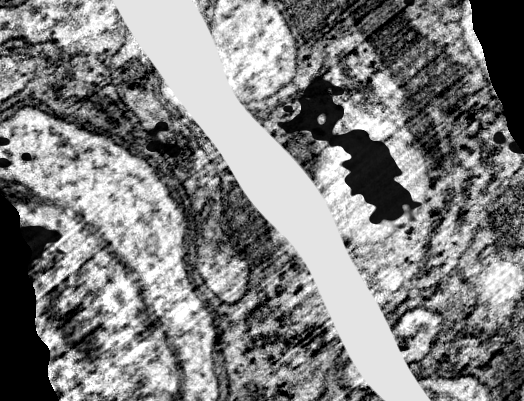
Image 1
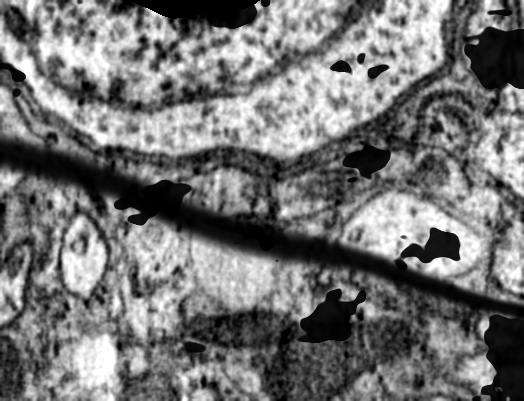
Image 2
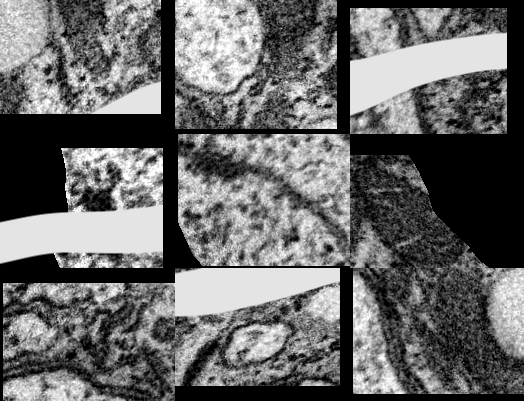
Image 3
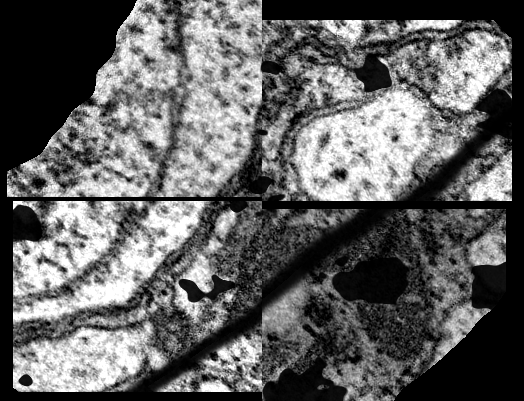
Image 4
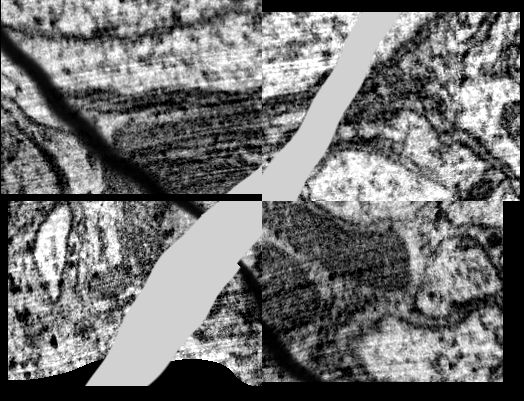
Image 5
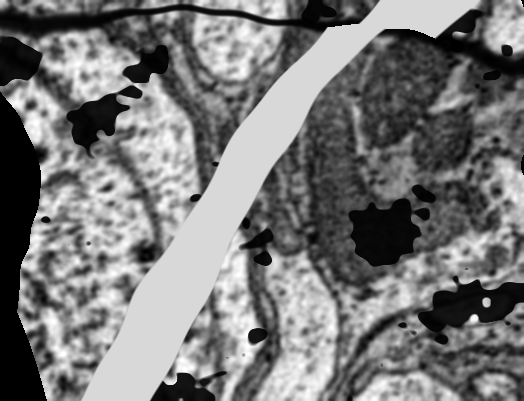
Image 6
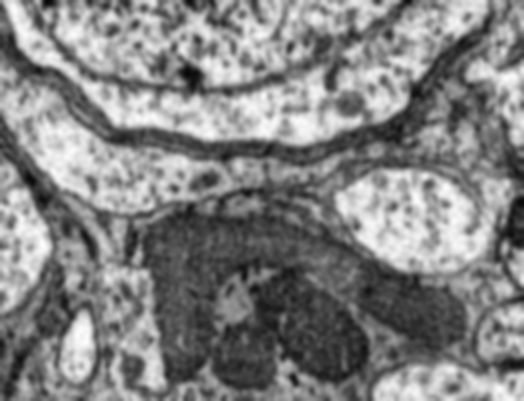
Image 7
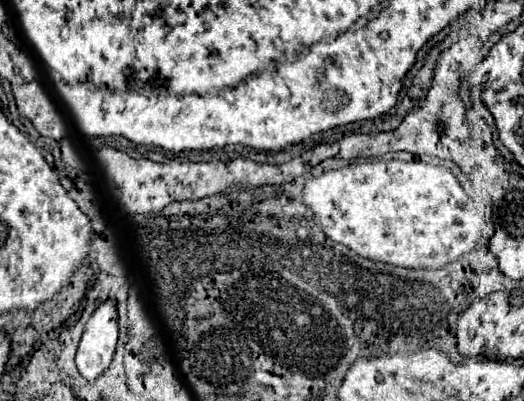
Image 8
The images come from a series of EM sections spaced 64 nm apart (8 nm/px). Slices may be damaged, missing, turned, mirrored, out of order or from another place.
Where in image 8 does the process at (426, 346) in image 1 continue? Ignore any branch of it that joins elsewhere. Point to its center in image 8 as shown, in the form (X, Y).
(95, 353)

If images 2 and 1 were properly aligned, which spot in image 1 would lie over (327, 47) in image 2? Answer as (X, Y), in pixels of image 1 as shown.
(75, 207)

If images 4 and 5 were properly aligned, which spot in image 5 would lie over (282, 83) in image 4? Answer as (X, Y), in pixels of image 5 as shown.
(380, 107)

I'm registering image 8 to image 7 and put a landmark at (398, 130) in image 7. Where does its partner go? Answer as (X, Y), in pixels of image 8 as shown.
(380, 124)

